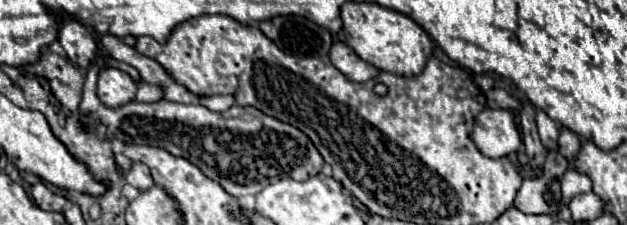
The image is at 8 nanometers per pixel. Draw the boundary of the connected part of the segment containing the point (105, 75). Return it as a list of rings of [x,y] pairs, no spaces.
[[[105,68],[99,74],[97,96],[107,108],[119,108],[123,104],[133,102],[135,92],[137,92],[137,82],[129,74],[117,68]]]

